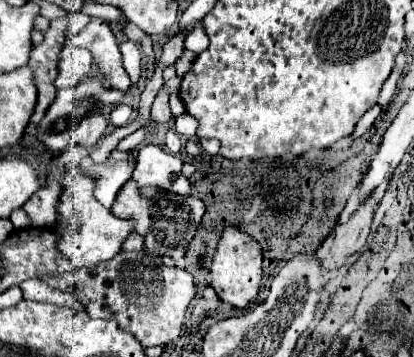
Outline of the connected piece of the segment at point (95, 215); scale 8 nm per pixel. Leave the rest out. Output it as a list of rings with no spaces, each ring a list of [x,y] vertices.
[[[65,169],[63,173],[63,193],[59,197],[59,217],[55,225],[55,233],[59,237],[57,249],[63,253],[75,269],[83,269],[87,265],[97,265],[113,259],[129,233],[133,231],[131,219],[117,219],[109,209],[105,209],[93,195],[95,179],[81,169]]]

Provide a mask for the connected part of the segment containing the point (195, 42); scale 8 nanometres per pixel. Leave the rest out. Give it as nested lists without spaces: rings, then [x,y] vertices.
[[[199,21],[199,23],[195,23],[193,29],[187,33],[187,37],[185,37],[185,49],[193,51],[193,53],[201,53],[201,51],[205,51],[207,47],[209,47],[209,37],[207,37],[201,21]]]

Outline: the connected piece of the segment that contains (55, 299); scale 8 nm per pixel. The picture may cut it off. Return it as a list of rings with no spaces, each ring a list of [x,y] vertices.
[[[27,279],[25,283],[19,285],[23,291],[23,299],[29,301],[37,301],[37,303],[51,303],[57,307],[67,307],[73,311],[83,311],[85,307],[73,299],[73,295],[63,293],[59,289],[53,289],[51,285],[47,285],[43,279]]]

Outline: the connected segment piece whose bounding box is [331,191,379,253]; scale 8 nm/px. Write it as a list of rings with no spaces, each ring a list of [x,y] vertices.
[[[375,191],[359,205],[359,209],[353,211],[351,219],[345,225],[335,227],[335,241],[333,241],[331,251],[345,253],[349,249],[363,247],[371,231],[371,223],[373,223],[373,215],[377,207],[379,207],[379,201],[377,201],[377,191]]]

